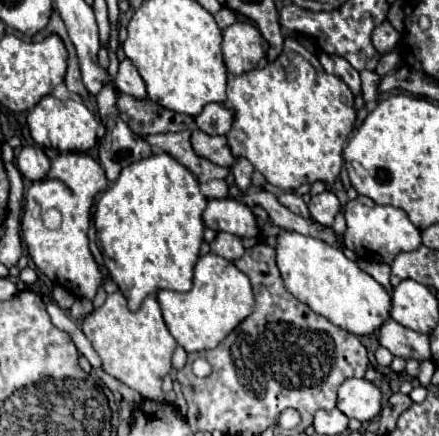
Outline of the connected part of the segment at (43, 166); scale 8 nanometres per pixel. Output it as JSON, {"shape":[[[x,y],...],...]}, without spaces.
{"shape":[[[22,147],[20,153],[16,155],[16,167],[22,173],[22,177],[30,181],[38,181],[46,177],[50,169],[50,161],[40,147]]]}

